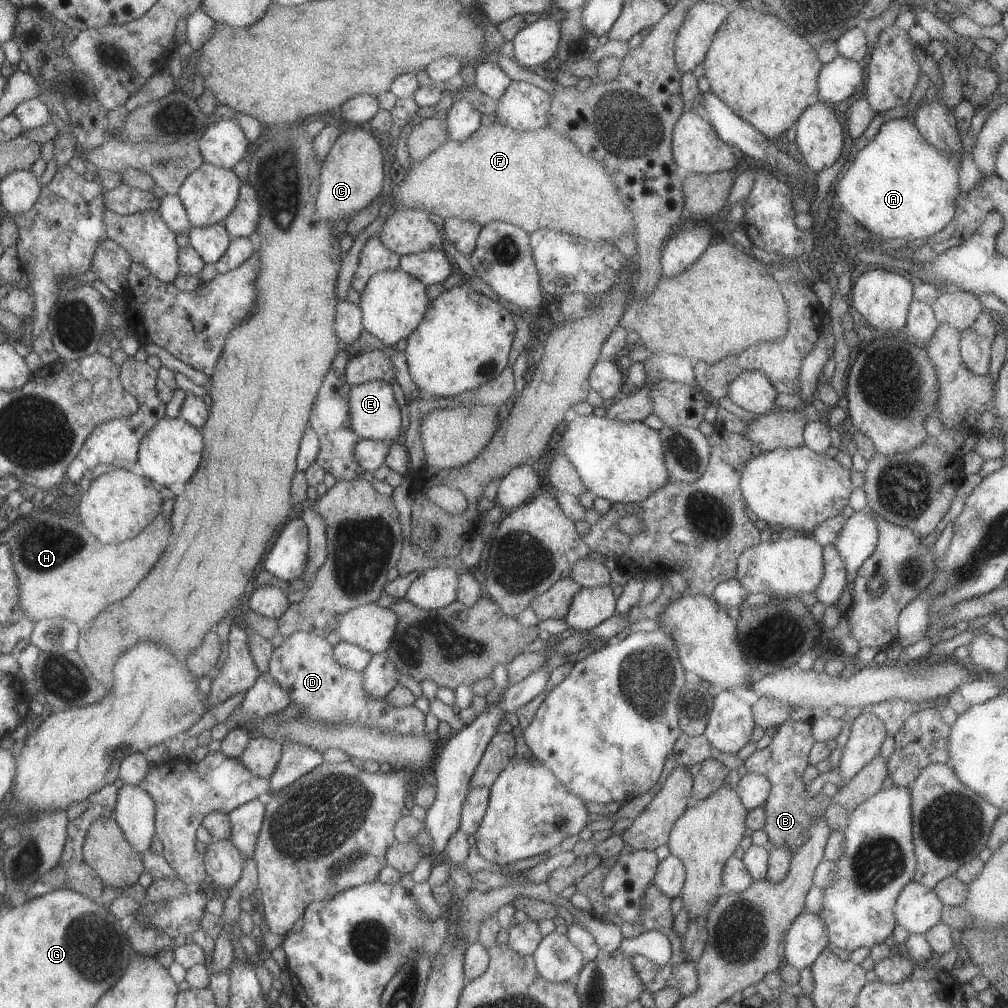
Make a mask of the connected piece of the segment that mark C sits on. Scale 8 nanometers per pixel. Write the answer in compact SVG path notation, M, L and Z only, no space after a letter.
M350 126L345 133L340 133L320 164L314 204L316 215L329 222L337 218L347 220L382 194L383 176L383 154L376 134L365 126Z

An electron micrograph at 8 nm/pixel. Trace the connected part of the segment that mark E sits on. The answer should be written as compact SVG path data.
M372 380L360 385L351 385L348 390L348 405L351 428L359 439L391 442L398 440L401 415L389 383Z

